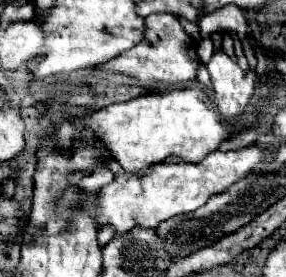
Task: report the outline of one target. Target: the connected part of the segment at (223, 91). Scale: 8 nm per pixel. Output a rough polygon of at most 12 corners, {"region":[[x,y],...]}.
{"region":[[223,49],[207,63],[225,119],[245,111],[257,75]]}

